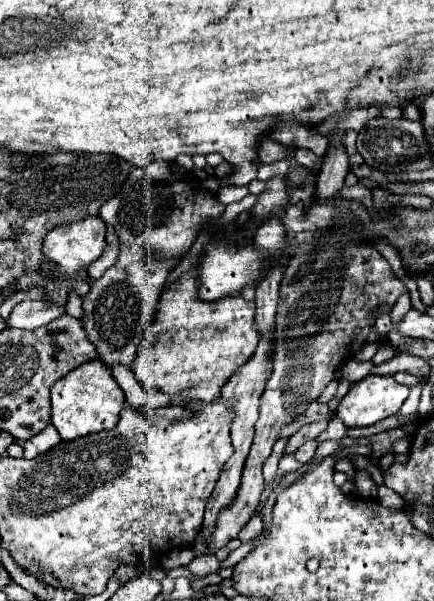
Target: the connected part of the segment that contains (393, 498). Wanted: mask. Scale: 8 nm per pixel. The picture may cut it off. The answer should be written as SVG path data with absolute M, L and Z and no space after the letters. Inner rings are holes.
M378 485L378 501L386 507L396 507L396 509L400 509L404 505L404 499L396 491L392 491L384 485Z

